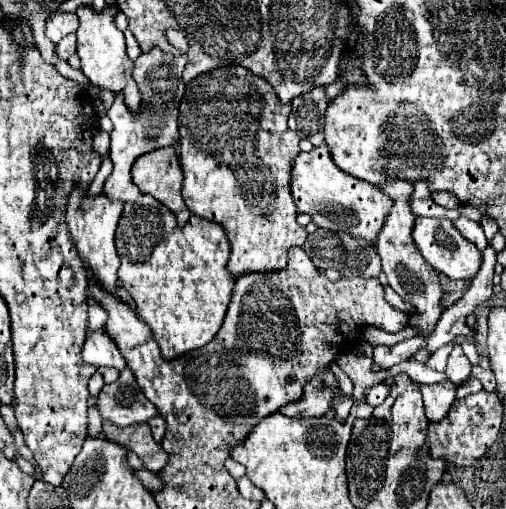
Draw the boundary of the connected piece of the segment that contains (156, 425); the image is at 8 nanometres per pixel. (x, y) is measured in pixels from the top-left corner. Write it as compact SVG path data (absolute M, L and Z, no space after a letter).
M155 417L155 419L149 421L149 427L151 427L151 431L153 431L153 439L155 439L157 443L161 443L163 437L165 437L165 429L167 429L165 419L163 419L163 417Z

